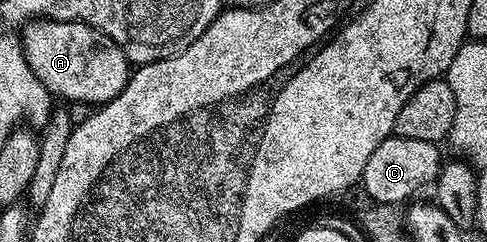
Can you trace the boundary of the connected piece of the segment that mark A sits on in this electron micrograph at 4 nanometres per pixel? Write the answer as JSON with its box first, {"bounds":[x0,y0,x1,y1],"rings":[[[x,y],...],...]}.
{"bounds":[20,20,132,106],"rings":[[[31,20],[21,29],[20,39],[28,66],[32,66],[36,78],[40,78],[51,97],[101,106],[116,98],[130,81],[132,65],[124,50],[108,34],[84,22]]]}

